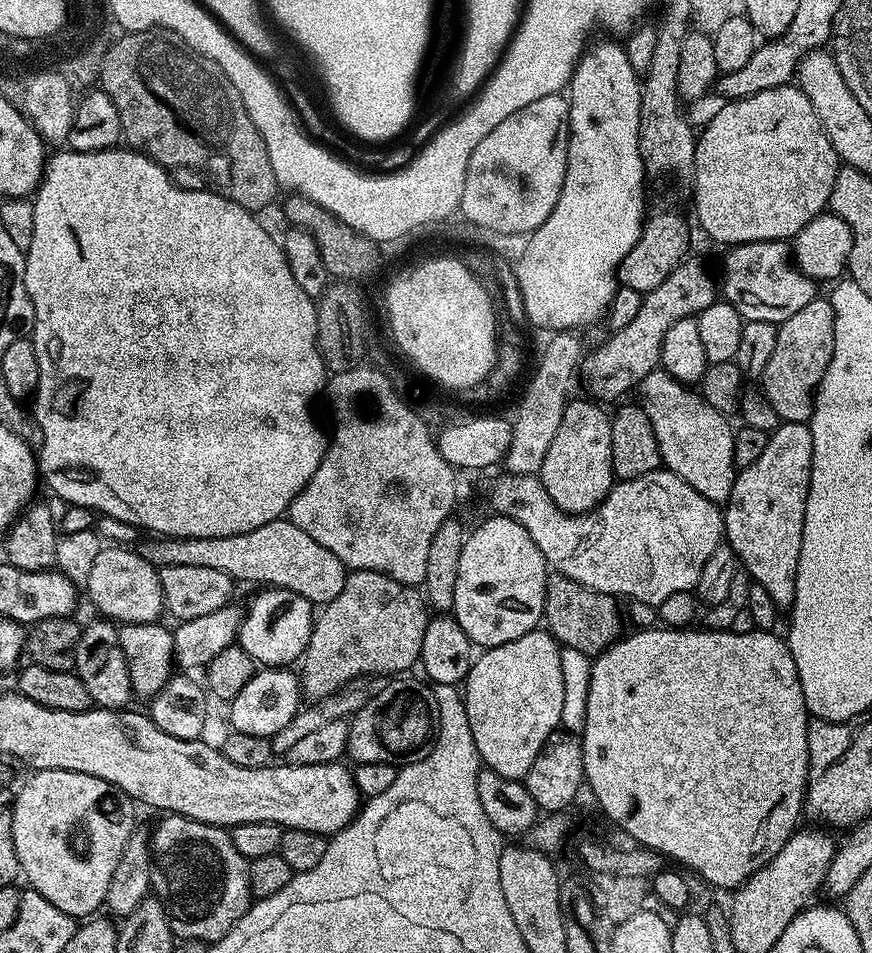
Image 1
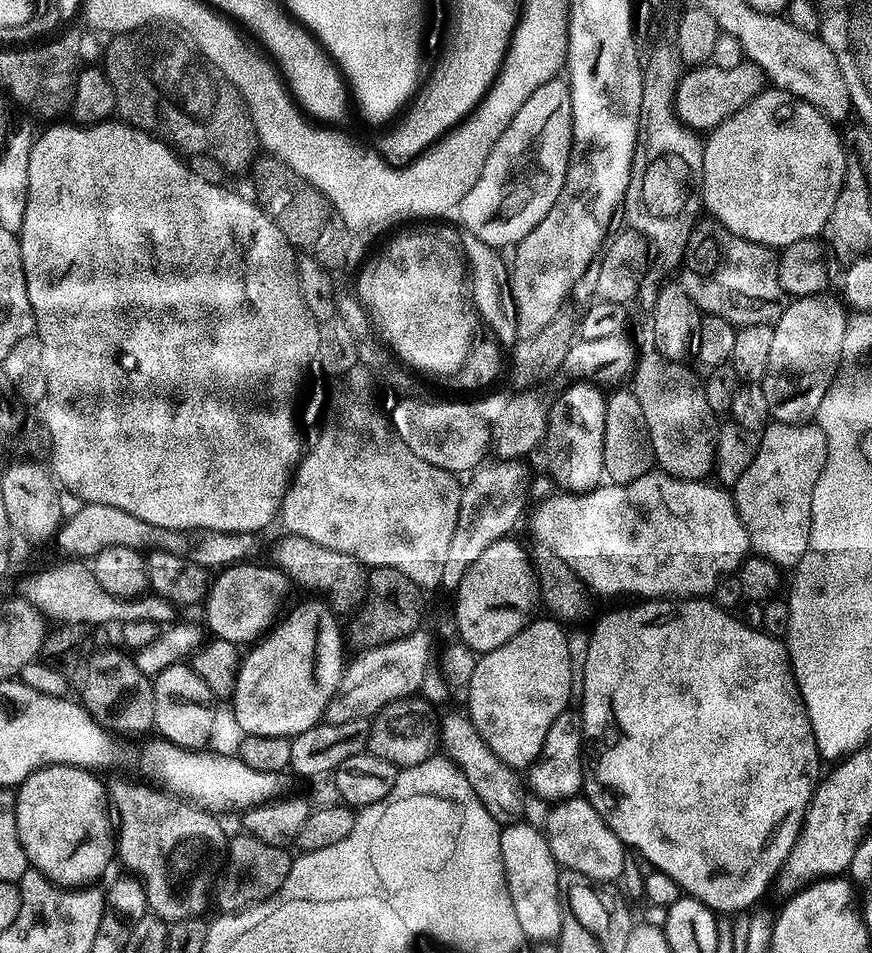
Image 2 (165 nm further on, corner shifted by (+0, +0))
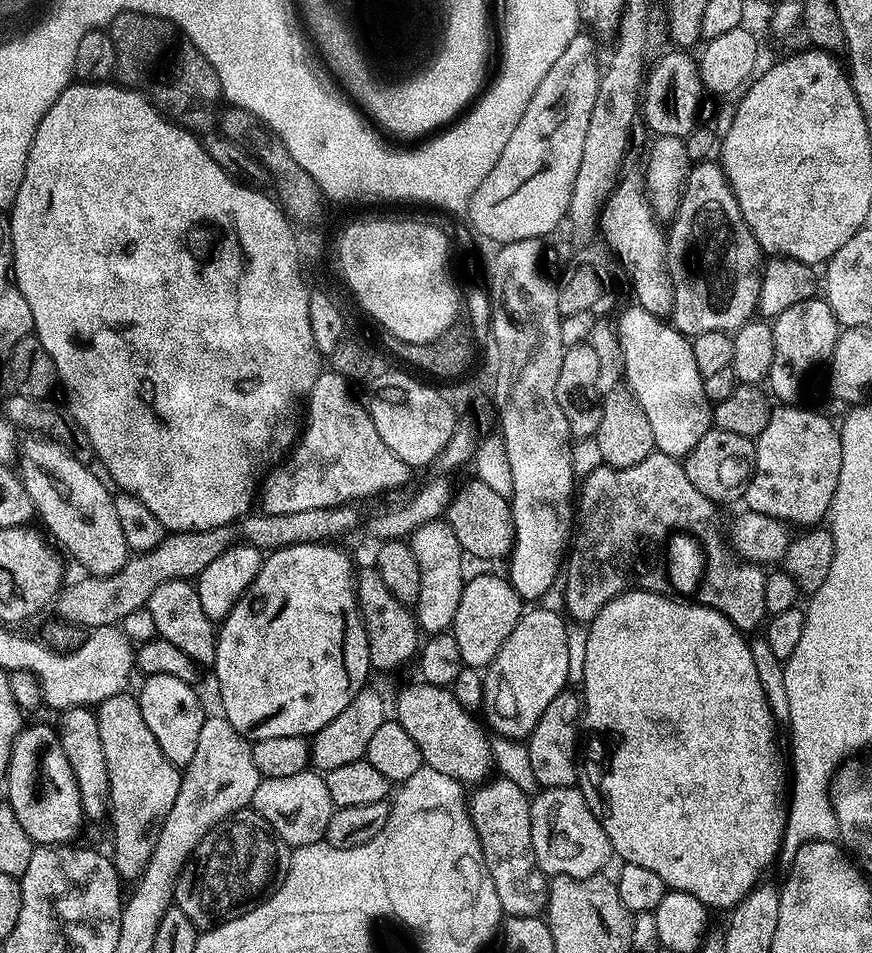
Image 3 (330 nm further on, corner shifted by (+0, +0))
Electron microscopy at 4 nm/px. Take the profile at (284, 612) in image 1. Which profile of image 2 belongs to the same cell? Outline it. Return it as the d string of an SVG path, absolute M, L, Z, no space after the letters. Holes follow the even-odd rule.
M260 562L232 564L217 571L209 583L202 609L204 608L204 616L208 619L207 631L215 639L225 640L237 646L247 645L266 632L277 617L276 610L288 588L290 589L290 581L279 567L267 568L264 564L256 563Z

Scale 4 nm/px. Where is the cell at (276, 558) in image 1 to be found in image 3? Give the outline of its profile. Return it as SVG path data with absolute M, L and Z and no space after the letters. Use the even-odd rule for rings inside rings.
M375 567L359 569L358 603L364 618L364 629L368 632L368 645L373 669L396 668L410 656L415 657L422 644L422 633L417 625L415 615L409 605L398 602L394 594L382 582Z

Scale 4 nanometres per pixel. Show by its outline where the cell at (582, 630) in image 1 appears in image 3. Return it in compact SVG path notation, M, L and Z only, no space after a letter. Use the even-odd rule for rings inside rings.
M477 478L470 480L469 484L464 484L461 488L459 485L455 489L446 513L446 522L454 530L454 538L458 538L460 551L470 551L478 558L493 562L499 561L499 556L511 557L512 543L516 541L516 531L509 498L490 490L485 482Z

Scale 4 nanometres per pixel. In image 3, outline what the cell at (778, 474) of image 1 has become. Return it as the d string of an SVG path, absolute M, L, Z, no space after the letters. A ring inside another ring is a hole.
M776 406L756 441L756 469L744 491L742 500L747 511L766 514L775 520L781 520L785 526L797 524L797 529L807 530L819 525L827 517L828 507L832 505L832 495L838 486L838 474L842 474L842 442L839 427L831 424L820 412L800 406Z

